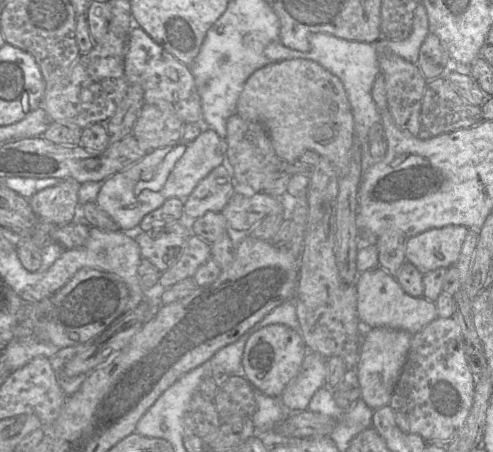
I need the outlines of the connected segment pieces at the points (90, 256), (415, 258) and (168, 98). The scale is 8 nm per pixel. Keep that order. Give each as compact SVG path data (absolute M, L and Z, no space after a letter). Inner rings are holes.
M96 227L89 228L89 236L86 243L81 247L64 250L60 257L47 270L43 271L43 278L36 285L27 288L26 292L32 300L41 300L61 289L75 273L84 267L109 272L120 277L129 289L129 300L125 306L124 313L134 310L145 297L138 278L138 267L142 255L138 243L123 230L109 231Z
M446 226L409 237L405 243L406 262L412 263L423 275L438 268L449 268L457 262L468 231L464 226Z
M134 24L129 33L124 57L124 73L128 84L140 84L146 104L169 102L177 116L186 123L203 124L200 97L189 66L156 43L140 26Z

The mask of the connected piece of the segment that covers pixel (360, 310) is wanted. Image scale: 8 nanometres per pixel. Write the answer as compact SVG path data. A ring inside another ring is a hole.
M380 267L359 273L356 278L357 313L365 328L388 327L416 334L438 318L435 302L405 293L396 279Z

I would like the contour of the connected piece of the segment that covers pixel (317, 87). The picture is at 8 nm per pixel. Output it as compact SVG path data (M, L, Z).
M294 58L257 69L244 84L237 113L264 126L282 161L294 162L305 151L313 150L333 164L339 179L346 174L354 145L351 106L340 79L316 61Z

